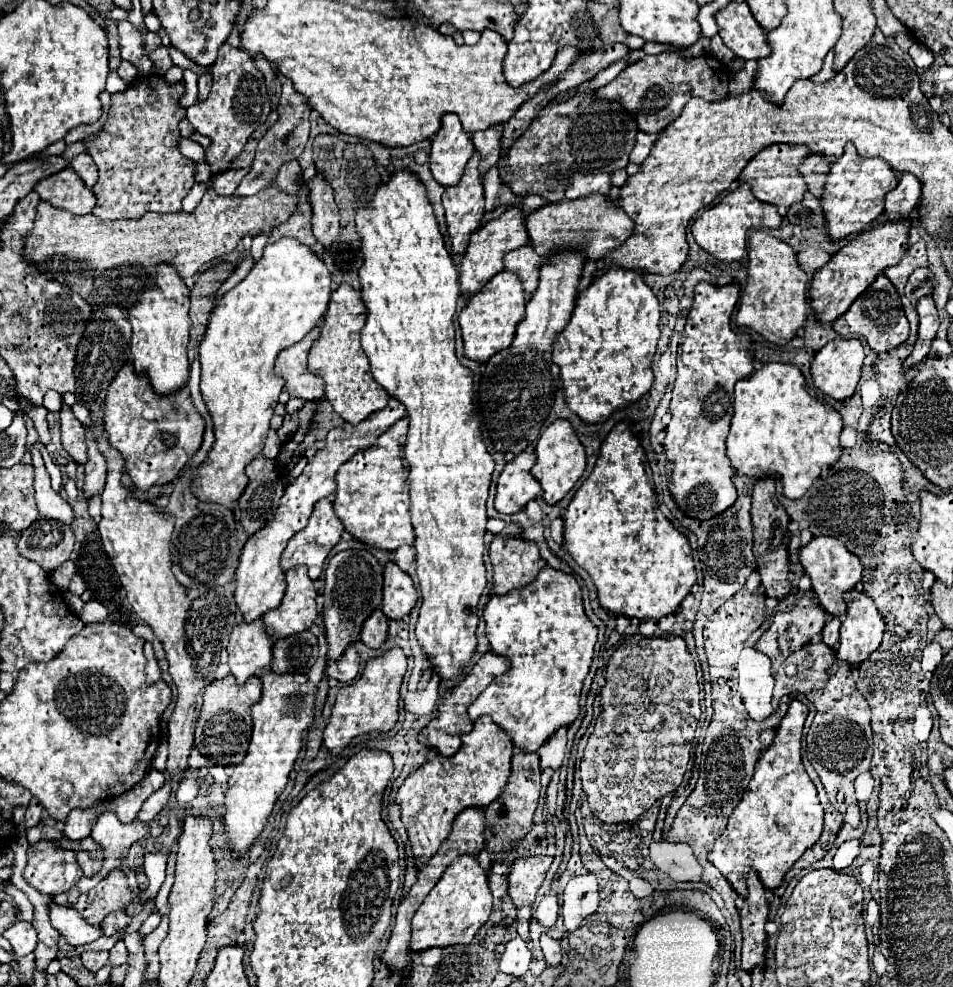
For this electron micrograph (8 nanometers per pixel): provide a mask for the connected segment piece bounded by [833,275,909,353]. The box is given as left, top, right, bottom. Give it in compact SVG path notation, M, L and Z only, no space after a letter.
M879 275L857 299L855 303L849 307L847 313L843 313L835 323L833 329L841 335L841 337L863 337L867 341L867 345L875 351L889 351L899 347L907 335L909 335L909 323L907 317L903 313L903 305L899 299L897 289L889 283L889 279L885 275Z

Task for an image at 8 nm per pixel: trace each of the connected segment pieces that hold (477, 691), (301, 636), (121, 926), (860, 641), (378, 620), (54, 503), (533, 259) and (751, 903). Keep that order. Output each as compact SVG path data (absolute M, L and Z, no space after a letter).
M491 651L485 653L485 655L473 665L471 673L469 673L459 685L455 685L451 691L447 691L447 693L443 695L443 701L441 701L441 705L439 705L437 717L435 717L425 729L421 729L421 733L417 735L419 743L423 743L425 747L431 747L431 749L437 749L437 753L439 753L441 757L453 757L453 755L459 751L459 747L461 747L461 735L471 731L469 727L463 725L463 717L467 717L467 709L465 709L465 707L469 707L469 705L473 703L473 699L479 697L479 695L489 687L489 683L491 683L495 677L503 675L507 669L509 669L509 659L507 659L507 657L495 655L495 653L491 653Z
M307 629L297 635L277 639L271 669L275 673L307 673L319 659L319 641Z
M119 911L119 913L107 915L105 921L103 921L103 925L101 925L101 929L103 929L103 935L111 937L115 933L123 933L129 927L129 923L131 923L131 917L127 913Z
M849 591L847 615L841 623L839 645L835 657L849 665L861 665L883 639L885 621L867 593Z
M375 611L375 615L371 615L367 623L363 623L361 641L371 649L379 649L387 639L387 629L389 629L387 617L381 611Z
M41 453L37 457L33 457L31 465L35 469L35 483L33 483L33 487L37 487L35 501L37 501L39 515L47 517L47 519L57 519L57 521L63 521L63 523L71 525L73 509L59 493L55 493L51 489L51 477L49 477L49 473L45 469Z
M519 247L519 249L505 255L505 269L517 273L523 281L525 293L531 295L537 289L539 269L541 269L543 261L545 261L545 257L537 255L533 251L533 247Z
M749 879L749 897L739 911L743 931L743 957L741 969L753 971L765 965L765 923L769 919L769 905L765 899L765 887L757 879Z

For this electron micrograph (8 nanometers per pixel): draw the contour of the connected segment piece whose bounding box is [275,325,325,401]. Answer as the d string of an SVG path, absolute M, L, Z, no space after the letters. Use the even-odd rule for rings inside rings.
M317 325L311 333L307 333L305 339L299 341L297 345L283 349L277 357L275 373L287 381L285 389L289 391L291 397L319 401L325 393L325 381L307 369L307 355L311 345L319 339L319 329L321 325Z

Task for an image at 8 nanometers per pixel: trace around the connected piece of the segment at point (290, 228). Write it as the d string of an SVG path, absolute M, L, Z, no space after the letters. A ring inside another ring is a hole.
M301 197L295 215L291 215L291 219L287 223L283 223L271 231L269 243L279 241L281 237L295 237L297 241L301 241L307 247L315 245L317 239L311 233L311 207L309 207L309 201L305 197Z

